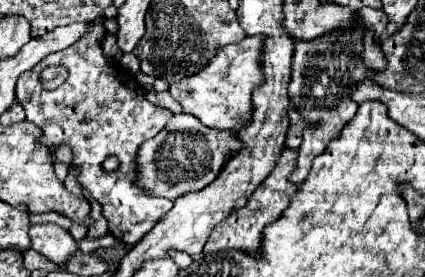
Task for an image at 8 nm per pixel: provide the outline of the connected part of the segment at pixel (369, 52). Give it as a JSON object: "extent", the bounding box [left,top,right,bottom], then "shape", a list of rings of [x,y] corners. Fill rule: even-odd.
{"extent":[362,32,386,70],"shape":[[[366,32],[366,36],[364,36],[364,52],[362,52],[362,58],[364,58],[364,64],[370,70],[384,70],[384,66],[386,66],[384,54],[382,54],[380,46],[374,44],[374,38],[372,38],[370,32]]]}

